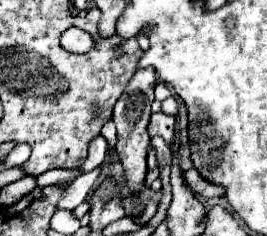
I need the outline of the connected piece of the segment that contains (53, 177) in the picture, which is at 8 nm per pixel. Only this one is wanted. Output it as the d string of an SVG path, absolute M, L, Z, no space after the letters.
M49 170L41 176L37 176L37 186L39 188L45 188L45 186L53 186L57 184L59 180L67 180L67 178L75 178L77 176L77 170Z

